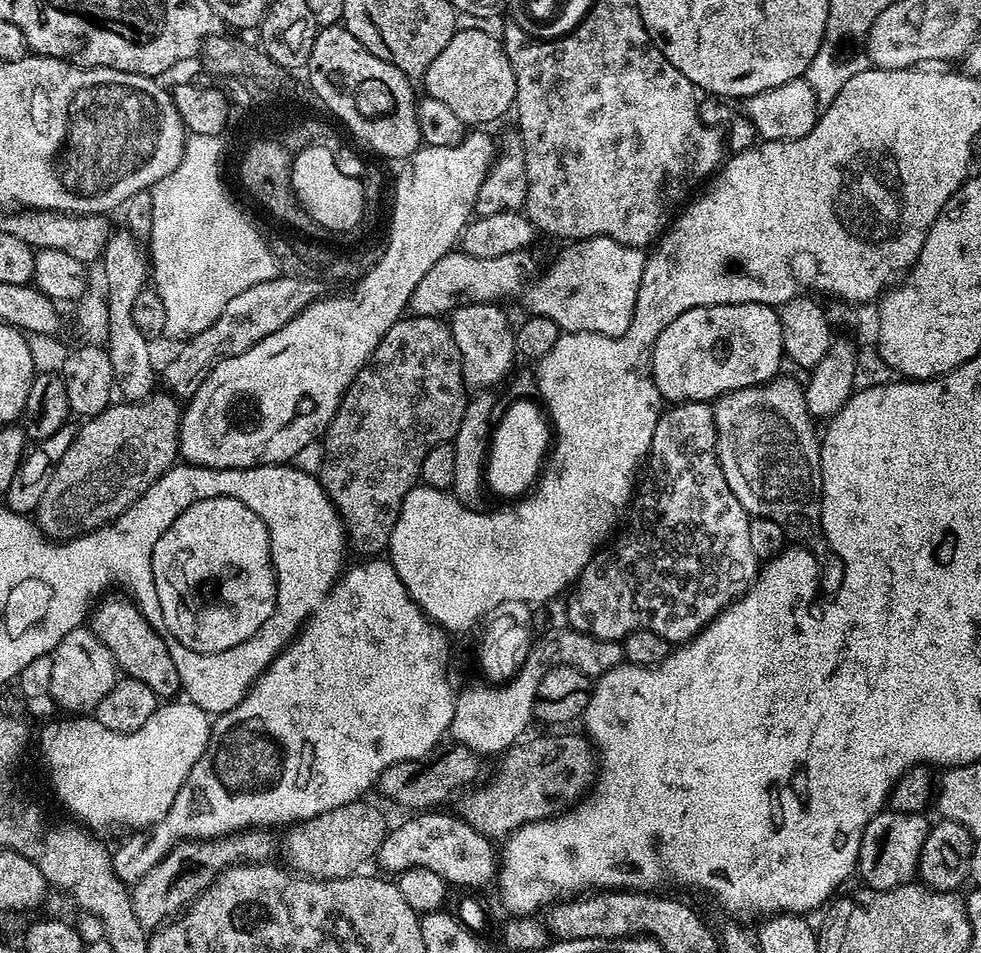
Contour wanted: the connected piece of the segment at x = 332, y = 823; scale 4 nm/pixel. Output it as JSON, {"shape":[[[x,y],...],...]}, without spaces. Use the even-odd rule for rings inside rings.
{"shape":[[[361,798],[359,800],[354,801],[352,804],[347,804],[346,806],[338,806],[334,810],[326,810],[322,814],[318,814],[314,818],[310,818],[309,820],[301,820],[289,827],[287,829],[288,832],[284,836],[284,844],[282,840],[282,852],[284,848],[284,860],[283,863],[287,865],[291,871],[301,875],[301,876],[311,876],[313,880],[337,880],[338,878],[342,878],[343,876],[350,876],[361,871],[360,868],[364,863],[367,862],[368,859],[375,857],[377,853],[380,851],[380,847],[382,846],[382,842],[384,841],[384,837],[388,835],[390,831],[390,824],[387,824],[384,821],[384,816],[379,812],[378,809],[375,808],[372,804],[367,804],[367,799]]]}

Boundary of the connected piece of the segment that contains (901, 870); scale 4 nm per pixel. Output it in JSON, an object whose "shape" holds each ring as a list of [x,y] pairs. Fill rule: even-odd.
{"shape":[[[881,810],[862,834],[862,846],[858,861],[858,876],[865,880],[874,892],[894,890],[903,884],[913,883],[920,867],[922,846],[928,837],[930,820],[919,812],[894,812]]]}

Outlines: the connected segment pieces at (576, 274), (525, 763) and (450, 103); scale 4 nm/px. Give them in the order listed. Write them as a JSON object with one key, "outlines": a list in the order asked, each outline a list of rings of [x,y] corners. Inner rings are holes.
{"outlines":[[[[591,236],[588,240],[578,240],[567,245],[565,252],[556,256],[556,261],[545,270],[544,276],[537,275],[532,283],[523,289],[524,304],[534,316],[545,316],[550,322],[558,322],[561,333],[593,332],[603,336],[626,334],[634,318],[638,302],[638,290],[642,286],[642,270],[645,253],[639,248],[631,248],[609,236]]],[[[560,730],[557,731],[560,732],[557,736],[536,736],[533,740],[525,739],[523,742],[513,744],[499,757],[500,765],[488,781],[485,779],[477,783],[455,801],[455,804],[457,803],[456,808],[454,807],[455,815],[461,816],[467,824],[474,826],[486,837],[507,838],[514,830],[530,822],[538,822],[569,811],[572,805],[591,789],[598,775],[598,756],[587,735],[579,731],[578,733],[568,731],[572,730]]],[[[457,30],[450,42],[446,42],[446,50],[442,50],[424,71],[422,83],[427,95],[438,98],[438,102],[445,104],[457,118],[462,118],[466,126],[488,126],[484,124],[502,119],[507,112],[509,115],[516,102],[514,66],[510,66],[510,58],[506,58],[501,37],[482,34],[482,30]]]]}

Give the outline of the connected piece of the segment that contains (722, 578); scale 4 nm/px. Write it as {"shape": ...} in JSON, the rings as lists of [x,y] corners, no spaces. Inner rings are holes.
{"shape":[[[711,403],[672,404],[661,411],[658,426],[654,426],[654,438],[646,457],[646,471],[639,481],[638,491],[630,501],[630,507],[626,512],[626,523],[619,529],[619,532],[611,541],[611,544],[613,543],[612,553],[609,556],[604,556],[605,554],[592,556],[590,562],[580,571],[578,583],[571,589],[570,595],[572,597],[568,600],[566,624],[576,632],[597,636],[603,640],[623,641],[628,633],[645,628],[667,640],[669,645],[679,646],[694,639],[719,612],[723,612],[729,604],[737,600],[751,586],[758,571],[758,561],[754,550],[750,550],[750,517],[742,506],[742,502],[738,502],[738,498],[734,498],[734,490],[730,490],[730,486],[726,486],[726,474],[722,474],[722,466],[718,462],[718,454],[716,453],[716,427],[714,426]]]}

